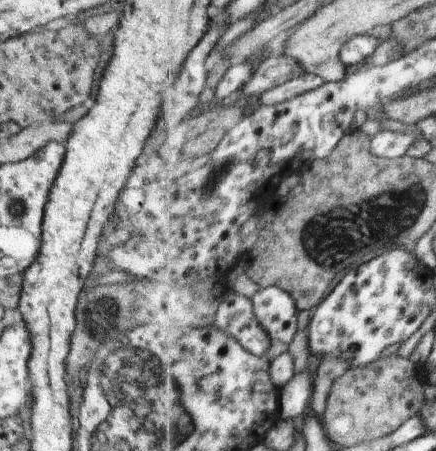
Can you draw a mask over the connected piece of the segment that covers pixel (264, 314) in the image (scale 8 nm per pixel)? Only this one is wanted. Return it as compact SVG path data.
M277 284L273 287L263 287L253 300L255 314L272 336L272 349L266 356L269 361L278 360L289 351L299 331L298 305L295 298Z

